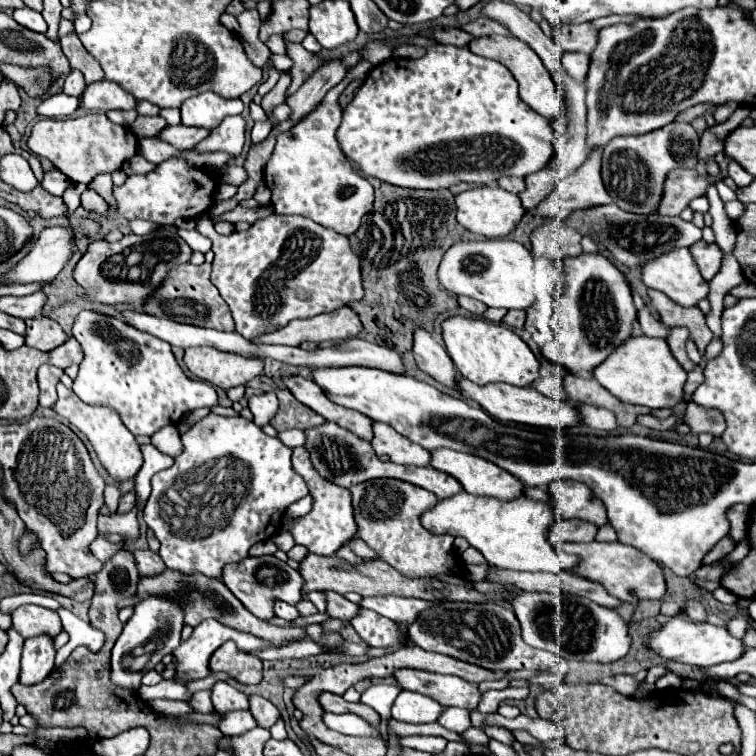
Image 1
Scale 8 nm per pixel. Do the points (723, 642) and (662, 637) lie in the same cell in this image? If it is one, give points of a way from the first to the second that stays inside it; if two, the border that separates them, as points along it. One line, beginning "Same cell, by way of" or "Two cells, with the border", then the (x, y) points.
Same cell, by way of (693, 645)

